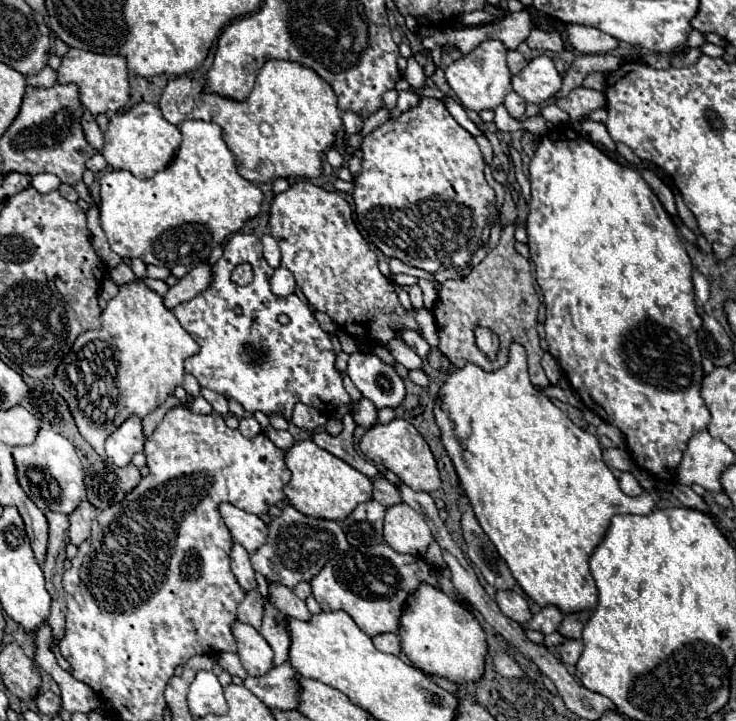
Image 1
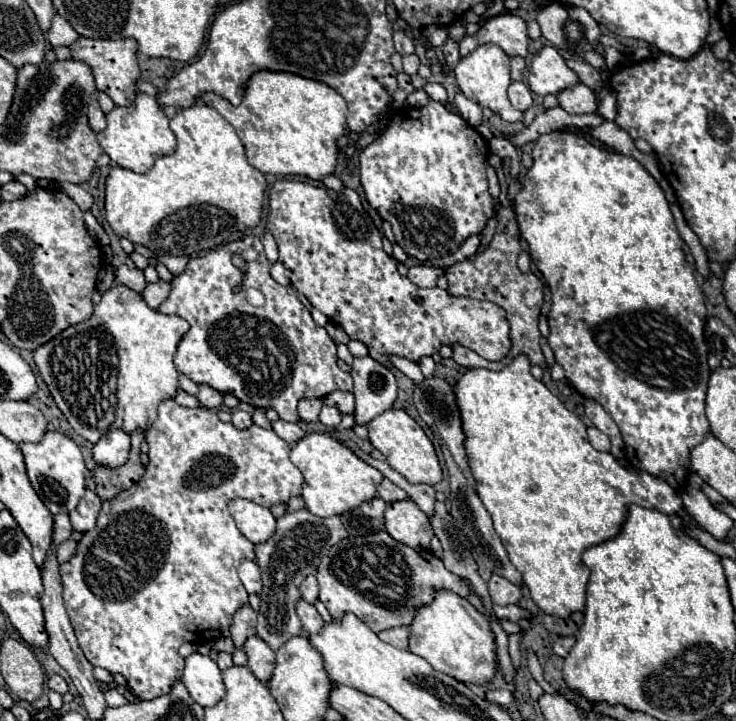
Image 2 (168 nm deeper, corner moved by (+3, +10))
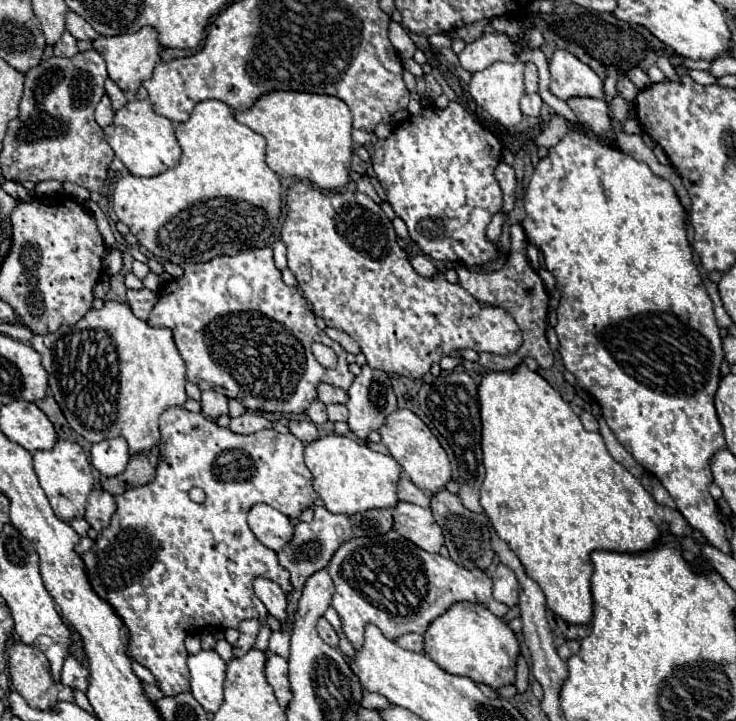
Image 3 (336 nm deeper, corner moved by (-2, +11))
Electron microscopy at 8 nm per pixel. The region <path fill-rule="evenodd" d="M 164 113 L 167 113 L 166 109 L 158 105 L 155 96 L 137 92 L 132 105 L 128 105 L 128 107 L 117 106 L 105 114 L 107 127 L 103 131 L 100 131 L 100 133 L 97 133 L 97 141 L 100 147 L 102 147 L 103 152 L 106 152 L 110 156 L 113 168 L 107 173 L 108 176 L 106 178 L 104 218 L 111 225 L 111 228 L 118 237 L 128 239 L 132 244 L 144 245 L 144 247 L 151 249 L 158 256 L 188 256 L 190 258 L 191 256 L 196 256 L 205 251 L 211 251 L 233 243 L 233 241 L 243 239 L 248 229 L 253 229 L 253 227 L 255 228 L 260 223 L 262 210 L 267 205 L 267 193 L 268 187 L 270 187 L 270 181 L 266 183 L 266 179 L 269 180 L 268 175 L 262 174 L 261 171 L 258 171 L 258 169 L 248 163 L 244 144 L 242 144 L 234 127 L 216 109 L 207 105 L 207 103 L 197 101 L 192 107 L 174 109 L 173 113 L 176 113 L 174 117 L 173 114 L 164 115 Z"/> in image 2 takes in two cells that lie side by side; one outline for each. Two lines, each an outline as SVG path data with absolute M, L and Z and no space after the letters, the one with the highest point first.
M137 92L132 105L114 107L105 114L107 127L97 133L97 141L112 160L112 165L134 173L147 173L158 158L174 153L177 142L169 126L170 115L156 102L155 96Z
M197 101L192 107L174 109L173 113L176 113L176 115L174 117L173 114L170 115L169 126L177 142L174 153L158 158L152 169L149 169L147 173L134 173L134 171L113 165L111 171L107 173L108 176L106 178L104 218L111 225L111 228L118 237L124 237L132 244L144 245L144 247L151 249L155 255L169 255L171 257L188 256L190 258L191 256L202 254L205 251L211 251L233 243L233 241L239 241L239 239L243 239L248 229L255 228L260 223L263 208L267 205L267 193L268 187L270 187L270 181L266 183L266 179L269 180L268 175L262 174L261 171L258 171L258 169L248 163L244 144L242 144L236 130L212 106Z

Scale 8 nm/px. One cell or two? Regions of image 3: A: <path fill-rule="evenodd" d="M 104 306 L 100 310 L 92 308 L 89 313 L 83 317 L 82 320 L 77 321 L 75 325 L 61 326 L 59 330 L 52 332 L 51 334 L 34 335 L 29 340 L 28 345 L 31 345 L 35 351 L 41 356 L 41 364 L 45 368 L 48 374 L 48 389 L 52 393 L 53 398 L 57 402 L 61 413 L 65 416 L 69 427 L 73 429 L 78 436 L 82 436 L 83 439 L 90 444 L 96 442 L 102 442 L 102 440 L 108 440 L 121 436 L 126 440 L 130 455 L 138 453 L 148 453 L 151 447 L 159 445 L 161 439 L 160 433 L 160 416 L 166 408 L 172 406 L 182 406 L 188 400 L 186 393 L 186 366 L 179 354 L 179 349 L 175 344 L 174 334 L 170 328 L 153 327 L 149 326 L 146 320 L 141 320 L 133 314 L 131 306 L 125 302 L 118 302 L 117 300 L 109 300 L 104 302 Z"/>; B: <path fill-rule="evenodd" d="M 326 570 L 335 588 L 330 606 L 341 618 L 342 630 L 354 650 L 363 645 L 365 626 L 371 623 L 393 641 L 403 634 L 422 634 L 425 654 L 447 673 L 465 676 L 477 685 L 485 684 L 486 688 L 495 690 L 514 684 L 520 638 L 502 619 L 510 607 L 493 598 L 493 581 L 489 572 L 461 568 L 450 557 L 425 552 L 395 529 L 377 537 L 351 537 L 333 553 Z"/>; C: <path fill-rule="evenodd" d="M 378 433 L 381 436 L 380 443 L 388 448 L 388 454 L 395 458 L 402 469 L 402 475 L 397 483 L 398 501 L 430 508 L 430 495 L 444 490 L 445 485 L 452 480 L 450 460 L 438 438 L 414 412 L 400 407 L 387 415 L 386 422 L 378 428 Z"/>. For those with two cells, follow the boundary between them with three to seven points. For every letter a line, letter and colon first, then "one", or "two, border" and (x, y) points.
A: one
B: two, border (501, 618), (480, 603), (454, 602), (426, 628), (422, 635)
C: two, border (402, 473), (418, 487), (430, 494)

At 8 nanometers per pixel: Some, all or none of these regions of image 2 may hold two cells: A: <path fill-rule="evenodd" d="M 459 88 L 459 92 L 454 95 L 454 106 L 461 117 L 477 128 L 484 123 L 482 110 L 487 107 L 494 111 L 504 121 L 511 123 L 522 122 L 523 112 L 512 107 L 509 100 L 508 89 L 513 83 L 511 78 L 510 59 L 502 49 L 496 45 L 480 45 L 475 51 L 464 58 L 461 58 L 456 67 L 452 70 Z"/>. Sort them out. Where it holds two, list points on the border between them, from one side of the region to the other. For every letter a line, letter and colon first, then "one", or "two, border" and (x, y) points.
A: two, border (459, 92), (475, 101), (482, 108)

